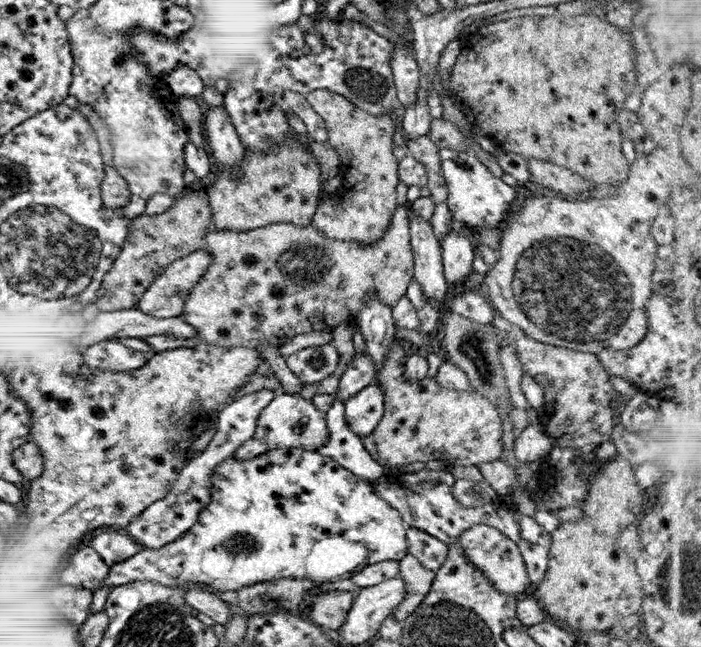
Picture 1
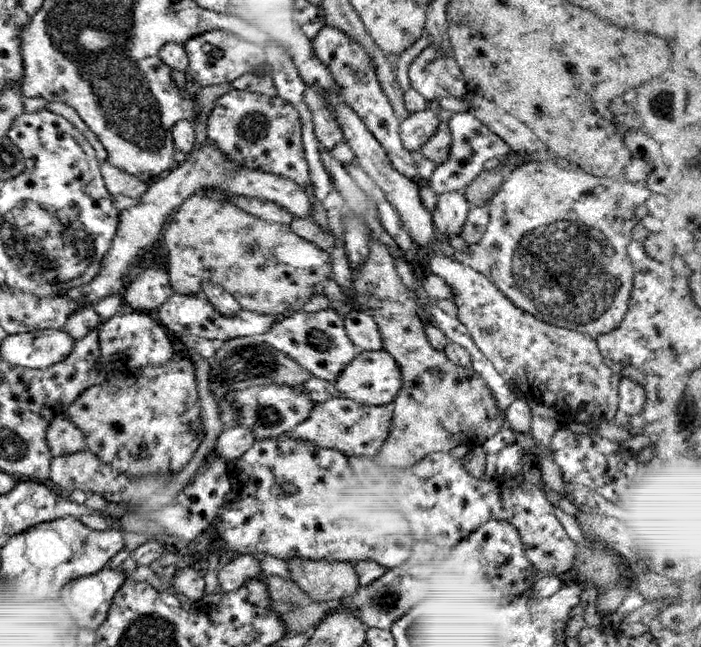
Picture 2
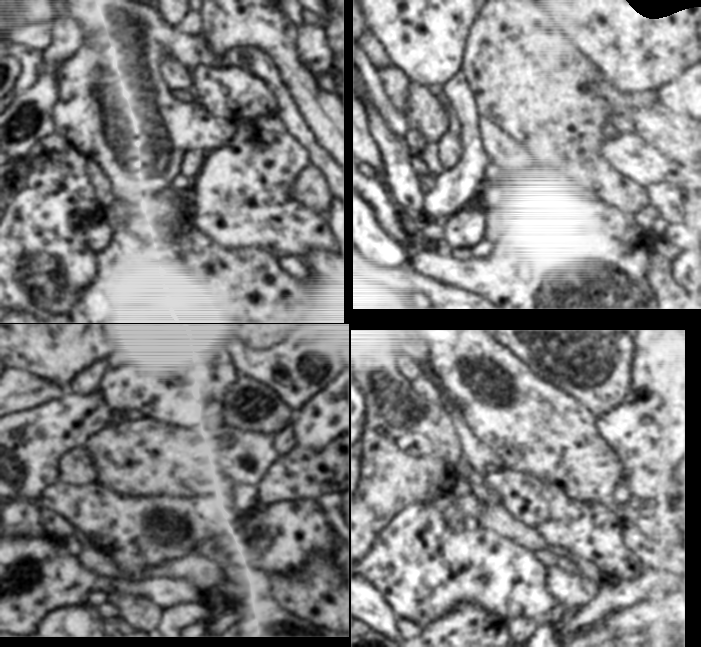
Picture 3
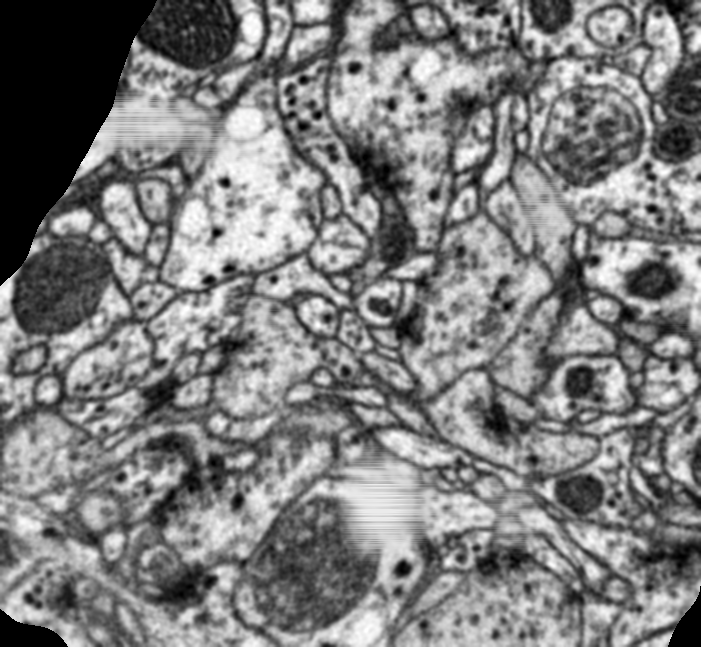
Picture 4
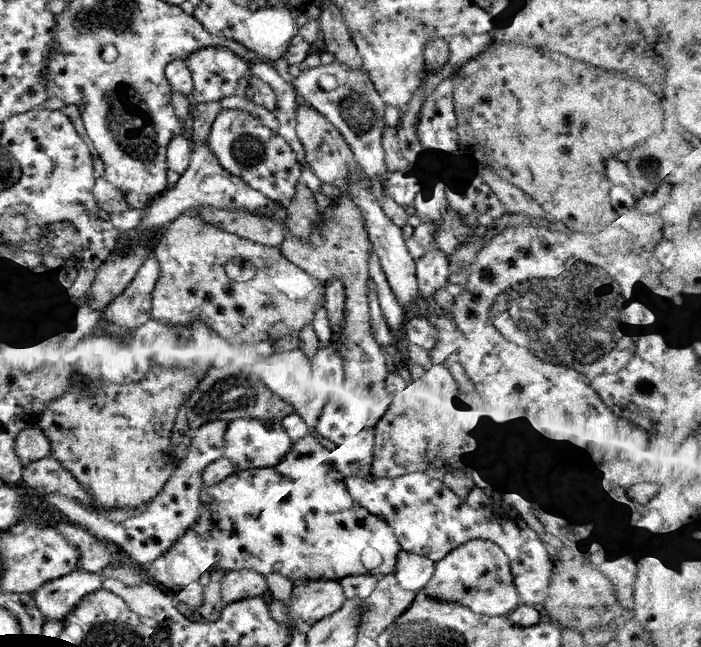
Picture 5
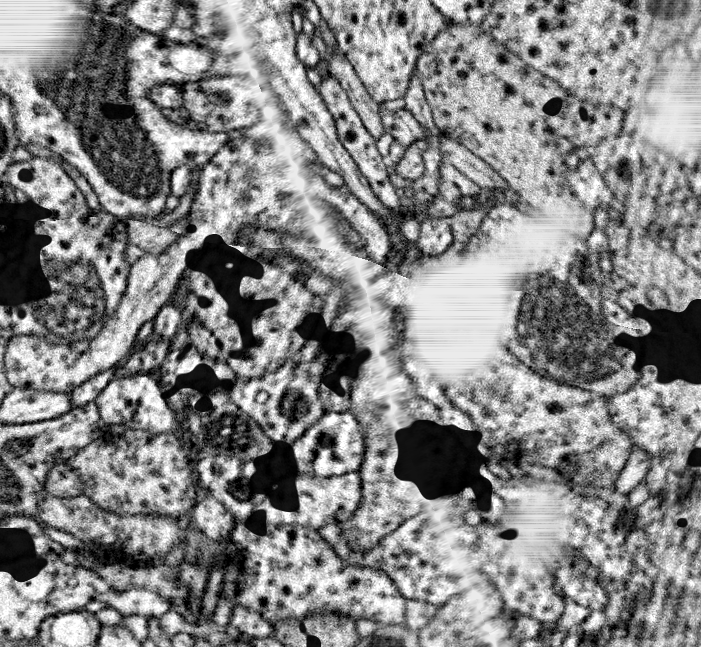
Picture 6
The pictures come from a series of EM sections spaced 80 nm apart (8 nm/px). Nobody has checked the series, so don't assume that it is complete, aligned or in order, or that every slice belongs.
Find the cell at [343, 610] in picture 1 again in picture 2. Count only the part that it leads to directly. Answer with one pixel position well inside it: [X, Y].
[319, 580]

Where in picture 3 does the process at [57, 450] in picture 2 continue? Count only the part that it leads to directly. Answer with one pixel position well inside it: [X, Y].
[75, 468]

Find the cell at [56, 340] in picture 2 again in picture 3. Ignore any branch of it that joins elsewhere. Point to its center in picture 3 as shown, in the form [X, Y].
[16, 391]

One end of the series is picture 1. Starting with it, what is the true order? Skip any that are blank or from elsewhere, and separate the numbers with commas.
1, 4, 5, 2, 6, 3

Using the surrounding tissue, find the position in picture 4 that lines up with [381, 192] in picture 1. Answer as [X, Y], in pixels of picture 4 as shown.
[479, 443]

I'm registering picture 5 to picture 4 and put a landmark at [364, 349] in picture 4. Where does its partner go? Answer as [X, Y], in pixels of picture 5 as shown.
[335, 367]

